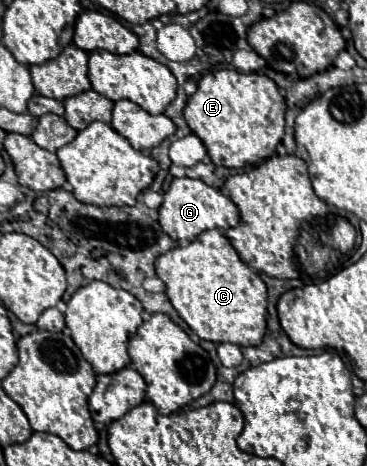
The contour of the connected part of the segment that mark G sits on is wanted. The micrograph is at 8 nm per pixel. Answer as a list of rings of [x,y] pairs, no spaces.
[[[179,177],[173,179],[169,189],[163,193],[163,203],[159,207],[159,225],[175,241],[193,241],[207,229],[227,231],[239,223],[239,211],[235,203],[221,191],[205,185],[201,179]]]

